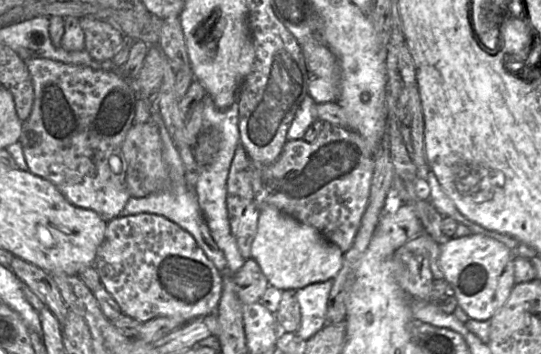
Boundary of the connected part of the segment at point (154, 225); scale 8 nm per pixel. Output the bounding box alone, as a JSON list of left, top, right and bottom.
[94,213,222,324]

